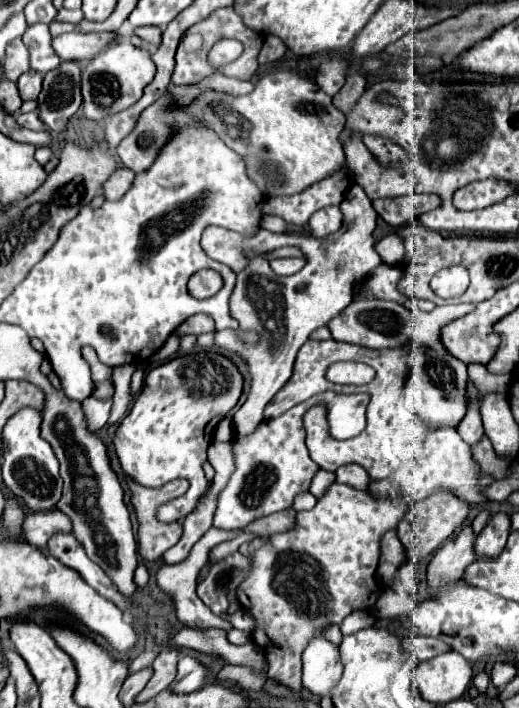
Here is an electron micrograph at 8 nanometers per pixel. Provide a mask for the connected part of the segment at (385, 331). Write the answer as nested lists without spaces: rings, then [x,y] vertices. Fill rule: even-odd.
[[[367,300],[367,302],[351,302],[343,314],[335,316],[327,322],[327,328],[335,340],[351,342],[367,348],[399,348],[407,346],[413,352],[413,368],[407,376],[407,396],[413,400],[417,416],[425,424],[425,428],[457,428],[467,412],[467,366],[453,358],[443,344],[439,342],[439,330],[447,322],[469,314],[475,310],[475,304],[455,304],[441,306],[433,312],[425,314],[419,310],[407,310],[397,302],[387,300]]]

